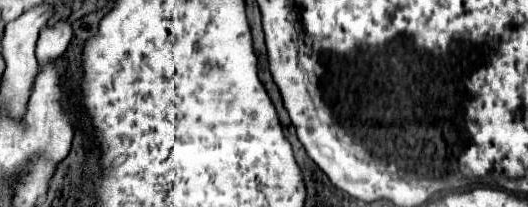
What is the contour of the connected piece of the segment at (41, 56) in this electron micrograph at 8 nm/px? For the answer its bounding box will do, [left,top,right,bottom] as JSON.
[37,21,73,65]

